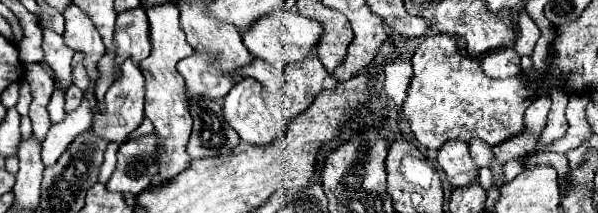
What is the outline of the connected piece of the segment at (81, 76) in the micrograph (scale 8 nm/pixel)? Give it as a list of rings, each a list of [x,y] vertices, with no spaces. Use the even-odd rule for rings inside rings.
[[[75,53],[75,61],[71,61],[71,67],[73,67],[73,85],[85,89],[89,85],[89,77],[87,77],[87,71],[83,67],[83,55],[81,53]]]

